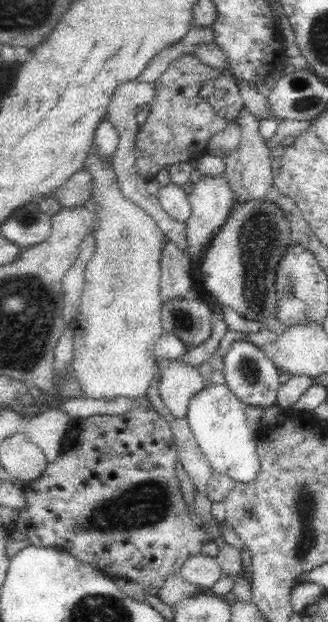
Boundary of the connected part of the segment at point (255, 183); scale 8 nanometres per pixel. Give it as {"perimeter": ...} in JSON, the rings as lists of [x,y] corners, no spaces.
{"perimeter":[[[242,107],[236,120],[241,129],[241,140],[235,155],[244,166],[244,170],[241,171],[242,198],[260,199],[266,196],[273,185],[275,174],[270,163],[270,150],[262,140],[255,114]]]}

